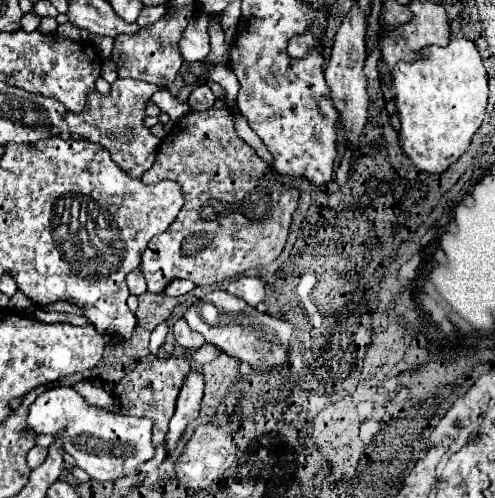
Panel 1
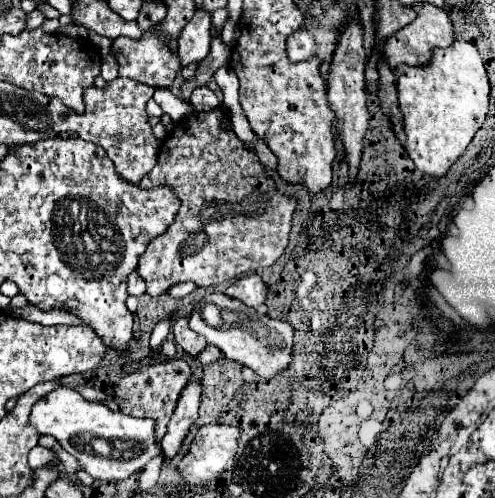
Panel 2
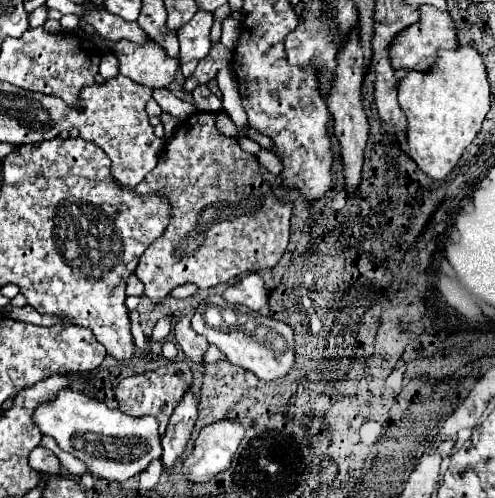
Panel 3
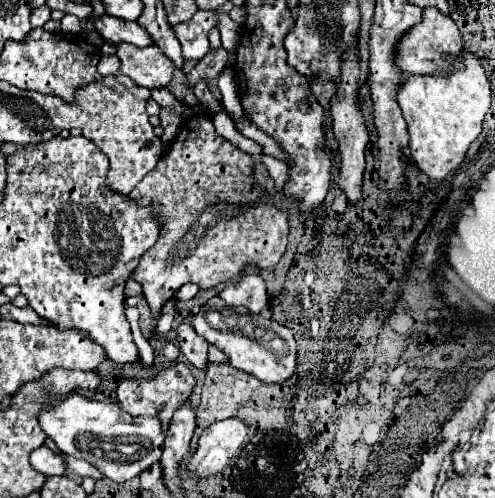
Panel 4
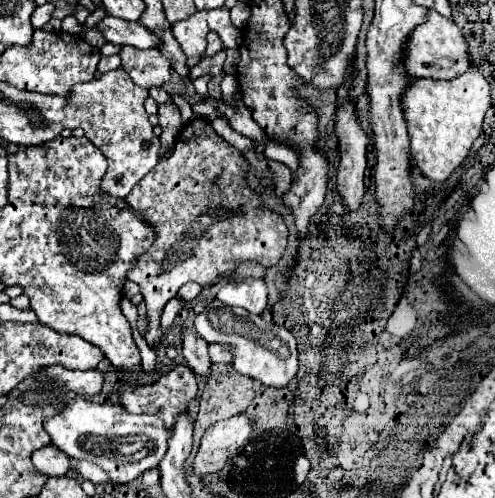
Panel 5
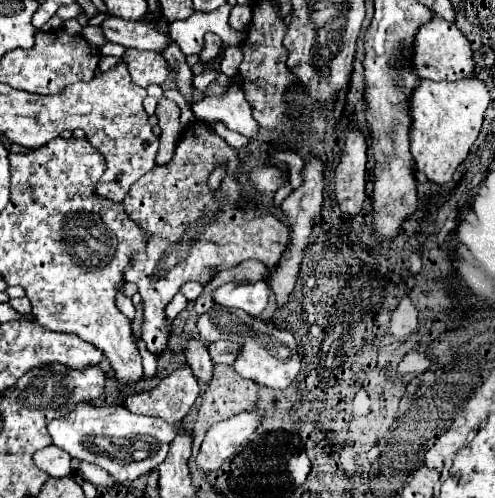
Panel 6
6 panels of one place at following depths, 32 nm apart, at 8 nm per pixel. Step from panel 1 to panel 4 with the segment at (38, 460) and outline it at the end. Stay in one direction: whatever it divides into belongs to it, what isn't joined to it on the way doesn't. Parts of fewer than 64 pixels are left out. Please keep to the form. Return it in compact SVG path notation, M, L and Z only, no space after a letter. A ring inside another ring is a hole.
M40 446L30 454L30 464L32 464L32 468L36 468L38 472L42 472L46 476L64 474L64 460L58 454L54 454L52 450L48 450L46 446Z

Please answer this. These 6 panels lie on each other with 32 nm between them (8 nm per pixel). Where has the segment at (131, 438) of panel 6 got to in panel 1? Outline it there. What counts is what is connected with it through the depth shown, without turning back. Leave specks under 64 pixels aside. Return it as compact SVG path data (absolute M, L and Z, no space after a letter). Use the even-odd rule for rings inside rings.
M56 386L40 394L28 410L26 426L36 434L66 432L66 452L96 482L116 480L154 456L154 448L150 444L152 422L148 418L110 414L102 408L88 406L70 386Z

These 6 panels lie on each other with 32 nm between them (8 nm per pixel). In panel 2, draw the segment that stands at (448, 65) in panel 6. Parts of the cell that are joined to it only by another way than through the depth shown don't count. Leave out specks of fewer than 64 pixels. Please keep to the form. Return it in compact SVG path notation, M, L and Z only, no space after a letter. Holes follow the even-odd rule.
M414 4L412 6L416 12L416 20L400 30L396 30L396 34L392 34L382 48L382 56L386 58L388 66L394 70L398 64L424 64L430 60L432 48L446 48L454 42L452 36L452 22L448 18L448 14L444 12L444 8L436 8L434 4Z

